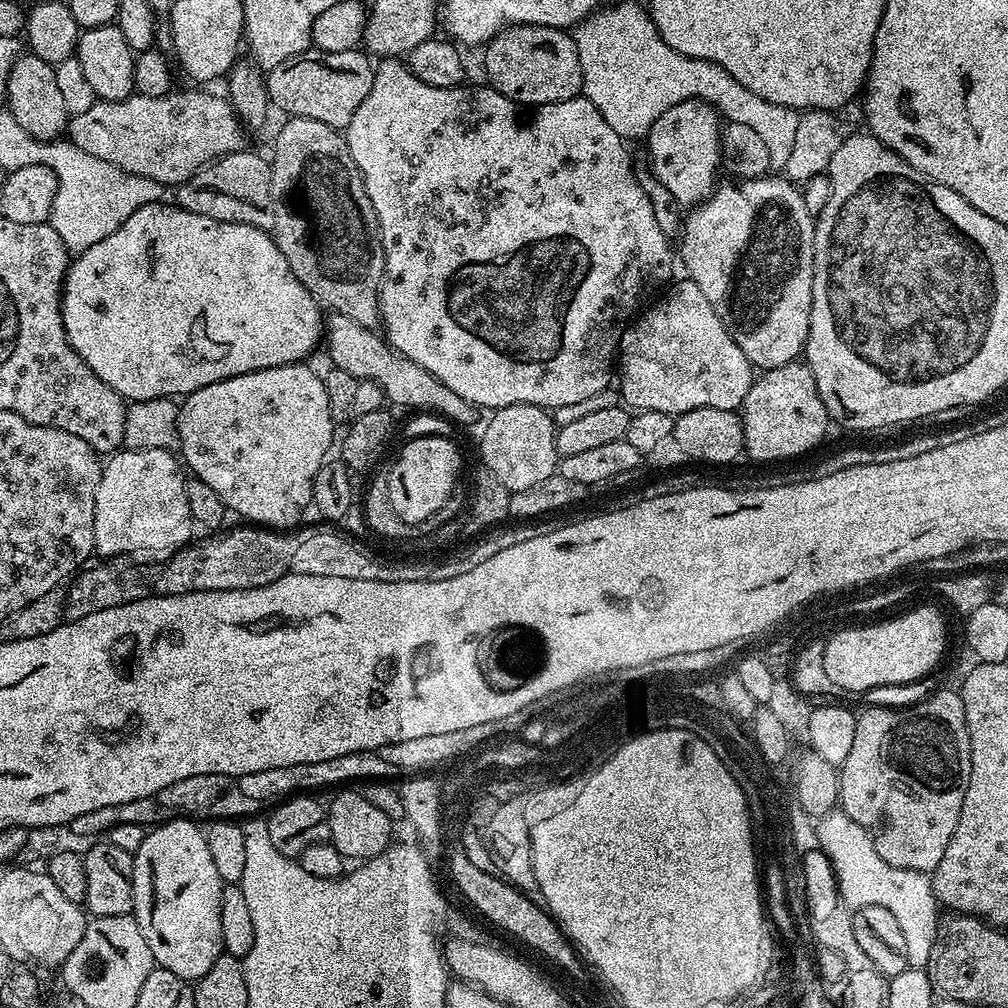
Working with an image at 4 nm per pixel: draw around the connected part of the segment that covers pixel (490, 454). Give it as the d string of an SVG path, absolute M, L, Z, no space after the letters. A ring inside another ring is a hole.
M511 404L491 413L480 436L479 459L511 493L530 490L538 482L557 475L556 429L551 415L536 404Z

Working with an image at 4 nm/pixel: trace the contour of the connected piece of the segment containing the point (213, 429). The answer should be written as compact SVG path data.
M304 362L283 364L226 378L194 390L183 397L179 405L176 417L180 435L178 452L187 471L195 479L206 482L206 486L218 494L225 509L229 513L237 512L244 519L241 521L265 529L288 530L293 527L291 524L299 522L300 515L312 504L314 474L318 474L324 461L329 459L331 452L328 451L334 448L334 421L324 381L308 366Z

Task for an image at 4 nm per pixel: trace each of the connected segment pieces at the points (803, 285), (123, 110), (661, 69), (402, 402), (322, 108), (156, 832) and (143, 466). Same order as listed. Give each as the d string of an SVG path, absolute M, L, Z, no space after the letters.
M769 174L753 180L732 183L736 184L721 183L704 203L695 205L689 211L692 213L687 213L683 221L683 235L678 240L678 256L679 259L680 256L684 259L684 268L688 271L685 272L687 279L696 283L698 290L702 290L702 294L706 294L706 302L714 306L714 314L718 314L718 318L726 326L734 342L738 342L742 354L746 354L748 361L760 370L781 368L783 364L793 363L803 353L804 343L808 337L810 302L814 290L814 234L816 233L814 217L810 214L810 210L806 210L803 191L783 175Z
M173 90L167 96L158 98L133 94L124 100L97 100L90 110L69 119L66 136L74 146L78 146L78 150L86 150L86 154L94 154L94 158L113 163L131 175L153 179L163 186L179 186L205 164L245 147L245 125L240 123L240 117L232 109L231 103L223 95L220 96L211 96L208 92Z
M622 2L614 8L608 6L593 11L592 15L588 16L587 19L575 25L572 37L575 42L575 48L578 50L579 65L582 67L583 86L581 88L581 93L588 101L593 102L594 106L597 106L598 112L602 114L602 118L606 119L606 124L623 140L631 140L630 138L643 139L647 137L649 130L653 128L654 122L656 122L666 110L670 110L670 107L676 106L680 102L686 100L705 101L715 108L722 118L726 117L728 114L728 96L736 96L737 80L732 78L730 74L727 74L726 70L722 70L720 66L709 62L709 60L690 58L689 56L678 54L672 47L666 46L664 39L657 33L656 24L650 20L647 9L642 7L639 3L636 4L632 2Z
M332 312L329 317L326 320L326 344L328 340L331 367L346 370L346 374L355 380L376 383L384 392L385 401L389 405L392 403L400 408L416 408L417 413L435 413L456 426L471 422L473 404L466 402L466 398L458 398L458 394L434 378L430 370L397 352L379 331L358 326L358 322L337 312Z
M350 49L328 53L309 50L271 68L266 83L269 101L288 112L284 114L314 118L314 122L326 122L326 126L344 130L350 118L354 118L354 110L362 106L362 98L370 94L375 77L373 61L363 51Z
M192 818L158 824L145 835L142 846L132 857L132 912L150 946L150 954L154 954L159 967L189 982L200 980L224 952L222 894L226 885L218 878L204 834L205 829Z
M128 448L107 457L94 494L94 542L101 557L140 554L136 552L171 554L193 539L194 521L184 489L186 476L181 461L172 455L167 448Z

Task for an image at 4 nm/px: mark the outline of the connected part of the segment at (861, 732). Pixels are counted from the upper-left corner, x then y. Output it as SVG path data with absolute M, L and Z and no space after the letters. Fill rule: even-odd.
M937 690L924 700L911 704L908 707L865 707L856 717L856 729L854 730L854 742L850 745L850 754L846 754L846 762L839 765L840 798L839 811L846 813L858 826L862 826L872 835L874 850L882 857L882 862L890 862L890 866L898 866L902 870L914 870L915 872L936 871L938 862L946 854L946 846L950 846L950 838L954 838L954 826L958 826L958 818L962 814L962 798L966 798L966 790L970 782L970 734L966 730L966 710L962 706L962 698L959 691L943 692Z

